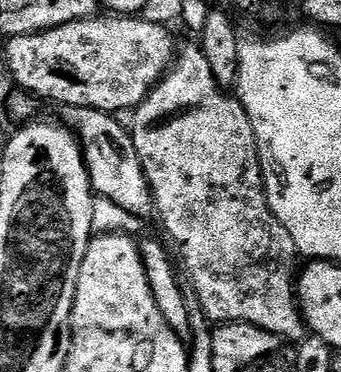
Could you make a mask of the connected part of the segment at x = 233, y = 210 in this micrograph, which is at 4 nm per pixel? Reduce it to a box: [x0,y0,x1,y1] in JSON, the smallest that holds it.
[130,43,306,343]

